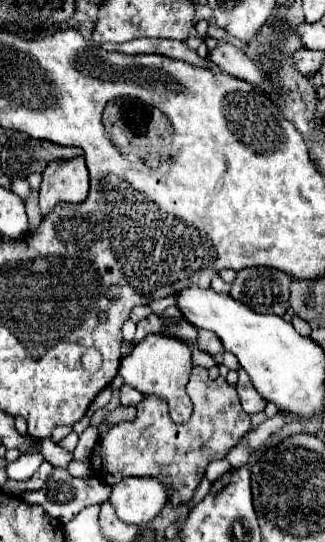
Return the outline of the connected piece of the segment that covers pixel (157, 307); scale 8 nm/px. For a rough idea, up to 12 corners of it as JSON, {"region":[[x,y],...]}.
{"region":[[176,296],[152,301],[152,313],[162,314],[165,309],[176,304]]}

